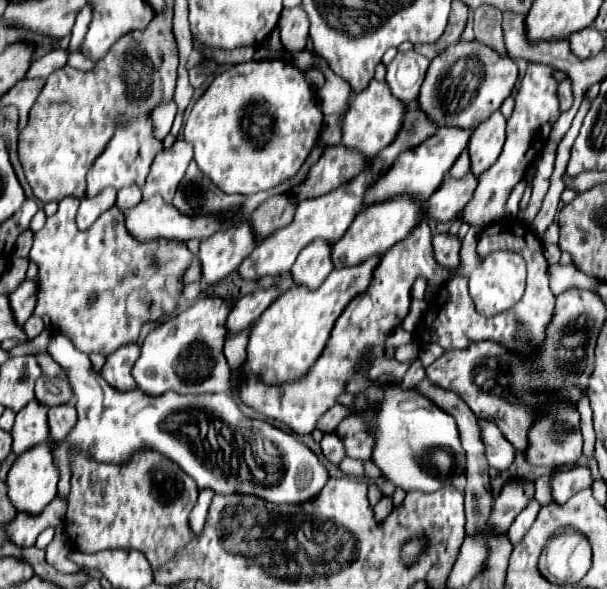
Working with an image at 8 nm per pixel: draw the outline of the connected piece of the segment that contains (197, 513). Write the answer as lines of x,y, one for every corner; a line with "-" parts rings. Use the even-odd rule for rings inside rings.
202,489
200,491
200,497
198,497
198,503
196,507
192,509
190,513
190,525
192,529
196,529
196,533
200,533
206,525
206,517
208,517
208,509
210,509
210,503
212,503
212,497
216,493
212,489

